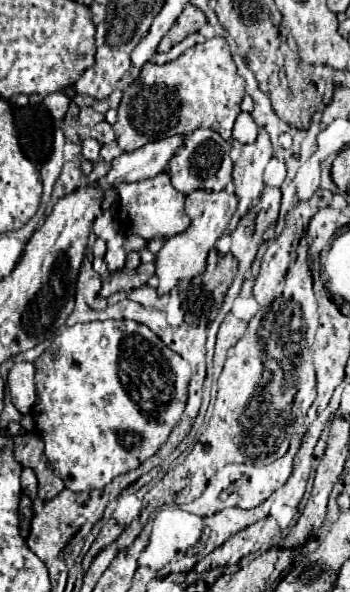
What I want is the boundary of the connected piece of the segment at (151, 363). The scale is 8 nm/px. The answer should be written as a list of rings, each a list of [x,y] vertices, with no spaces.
[[[96,320],[96,322],[88,322],[88,324],[68,326],[52,340],[50,348],[34,362],[34,366],[36,366],[36,396],[38,398],[36,398],[36,404],[30,414],[34,418],[36,430],[40,432],[42,440],[46,444],[46,458],[50,460],[54,474],[58,474],[58,478],[62,478],[66,488],[72,492],[104,488],[108,482],[112,482],[112,478],[138,468],[146,458],[154,456],[160,450],[160,446],[166,442],[166,438],[170,436],[172,428],[178,424],[178,420],[186,408],[186,400],[188,400],[190,364],[180,354],[170,350],[148,326],[138,324],[134,320],[104,320],[104,322]]]

